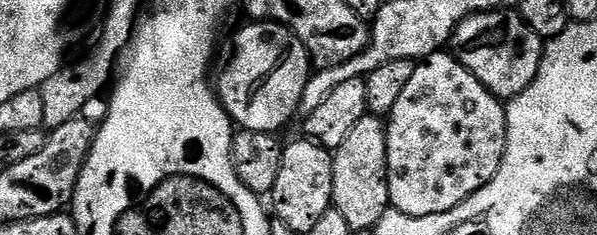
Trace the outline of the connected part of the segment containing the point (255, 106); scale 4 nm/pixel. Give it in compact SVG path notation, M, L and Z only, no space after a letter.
M254 21L246 23L242 30L234 37L234 54L230 57L230 69L222 73L222 78L217 78L216 92L230 120L235 126L252 131L264 131L277 134L290 120L294 113L299 112L298 104L302 98L302 92L306 81L312 75L312 65L308 60L305 49L299 47L293 33L284 25L278 25L274 21Z

